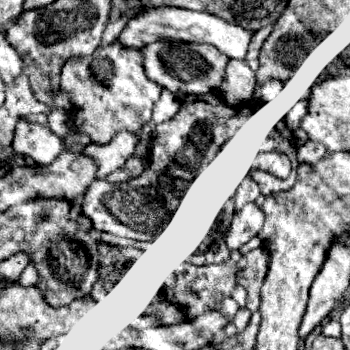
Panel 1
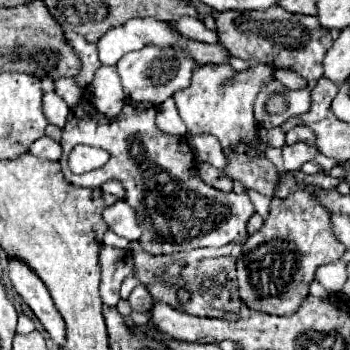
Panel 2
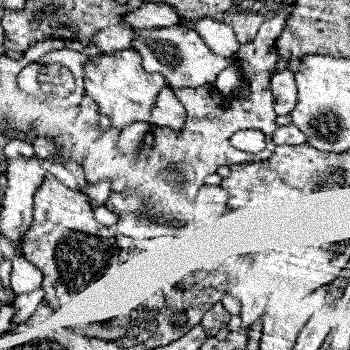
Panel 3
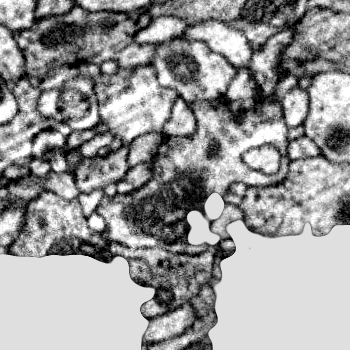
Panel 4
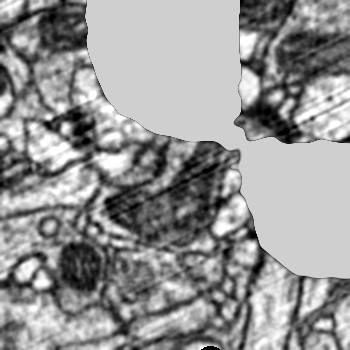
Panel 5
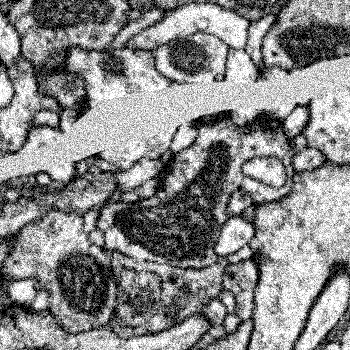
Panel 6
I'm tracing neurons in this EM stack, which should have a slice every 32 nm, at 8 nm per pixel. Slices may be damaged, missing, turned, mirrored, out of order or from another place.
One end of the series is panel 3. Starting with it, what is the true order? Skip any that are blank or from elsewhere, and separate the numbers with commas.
3, 4, 2, 6, 1, 5

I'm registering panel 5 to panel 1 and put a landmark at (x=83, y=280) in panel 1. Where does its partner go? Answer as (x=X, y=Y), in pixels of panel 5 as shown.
(x=95, y=288)

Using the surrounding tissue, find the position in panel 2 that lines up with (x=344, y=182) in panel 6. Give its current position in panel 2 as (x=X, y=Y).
(x=8, y=170)

